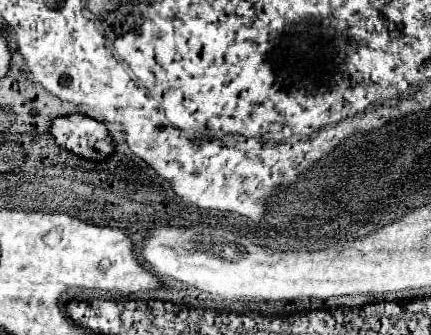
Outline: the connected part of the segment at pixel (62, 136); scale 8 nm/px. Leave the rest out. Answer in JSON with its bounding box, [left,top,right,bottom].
[51,115,115,161]

